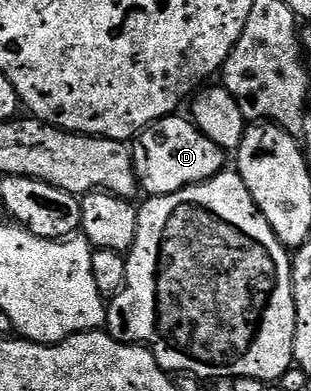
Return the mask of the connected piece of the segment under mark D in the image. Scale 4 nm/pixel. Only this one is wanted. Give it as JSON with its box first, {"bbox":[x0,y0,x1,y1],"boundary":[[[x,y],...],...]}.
{"bbox":[131,116,228,196],"boundary":[[[172,116],[147,126],[134,139],[131,155],[142,189],[151,196],[181,192],[222,174],[228,165],[225,150],[198,129],[190,117]]]}

